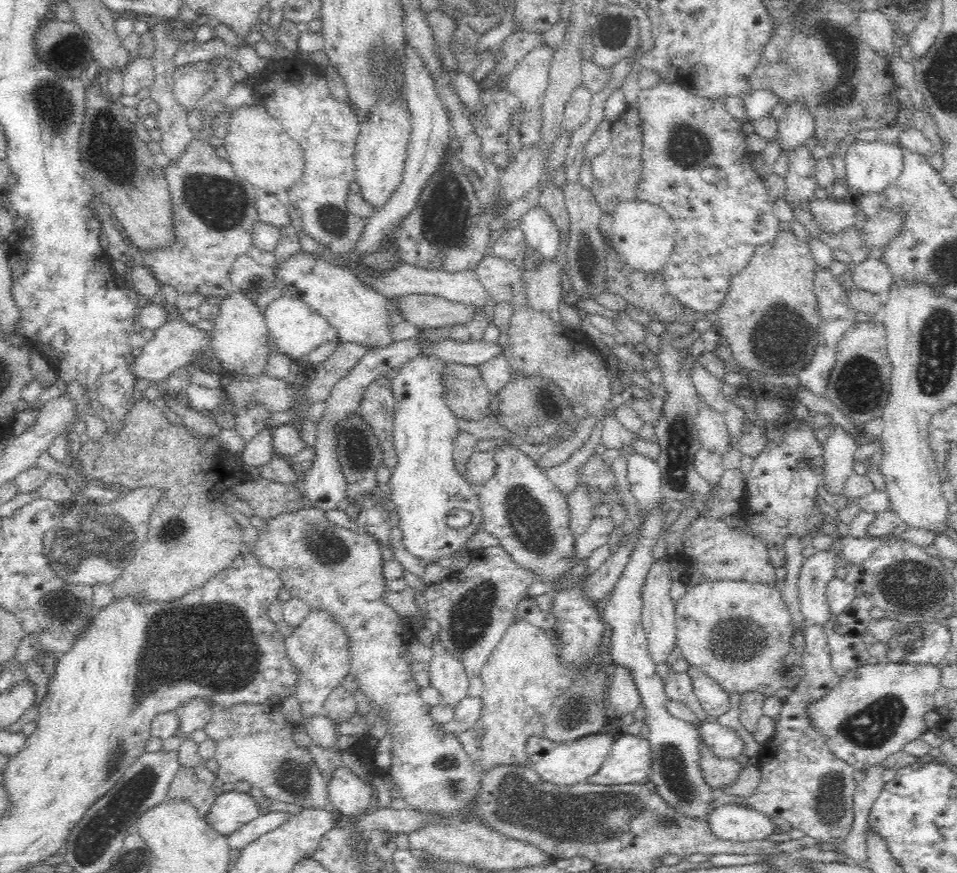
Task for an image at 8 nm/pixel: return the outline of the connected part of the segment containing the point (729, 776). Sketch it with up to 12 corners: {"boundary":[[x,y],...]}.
{"boundary":[[701,737],[702,777],[715,792],[740,776],[736,760],[715,756]]}

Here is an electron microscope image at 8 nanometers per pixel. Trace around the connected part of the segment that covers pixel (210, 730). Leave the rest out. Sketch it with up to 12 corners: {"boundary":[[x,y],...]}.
{"boundary":[[279,705],[214,706],[217,779],[337,815]]}

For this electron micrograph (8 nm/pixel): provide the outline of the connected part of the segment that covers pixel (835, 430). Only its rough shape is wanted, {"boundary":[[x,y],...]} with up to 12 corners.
{"boundary":[[830,422],[822,442],[825,489],[842,495],[859,446]]}

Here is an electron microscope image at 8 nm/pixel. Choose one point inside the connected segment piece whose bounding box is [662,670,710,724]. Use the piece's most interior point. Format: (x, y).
(678, 686)

